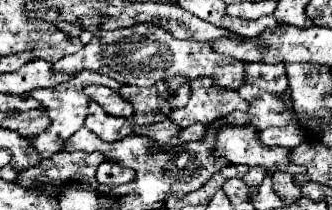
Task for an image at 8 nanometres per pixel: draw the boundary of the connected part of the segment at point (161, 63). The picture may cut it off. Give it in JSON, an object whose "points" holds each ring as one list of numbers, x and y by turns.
{"points":[[147,23,115,31,95,31,89,45,85,45,75,55,59,59,57,63,53,63,53,69,67,75,79,73,83,69,99,71,123,85,135,87,153,87,157,81,165,81,173,75,183,75,189,79,211,77,215,85,231,91,237,91,245,83,245,61,229,59,221,53,215,53,211,51,209,43,175,39,165,29]]}

